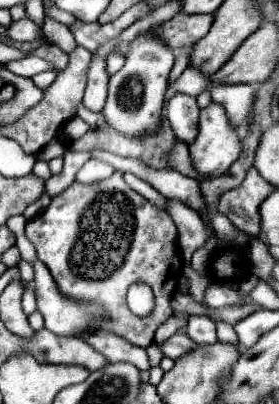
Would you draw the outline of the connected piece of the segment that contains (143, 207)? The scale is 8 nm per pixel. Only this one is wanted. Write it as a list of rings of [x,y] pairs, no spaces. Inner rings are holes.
[[[115,171],[111,177],[97,181],[97,183],[89,183],[89,185],[75,181],[69,189],[55,195],[49,207],[41,215],[27,221],[25,235],[35,245],[37,259],[49,267],[61,293],[65,293],[71,299],[99,301],[105,307],[105,311],[111,315],[111,321],[107,325],[101,325],[103,329],[109,329],[111,333],[119,337],[125,337],[133,345],[147,347],[153,343],[155,329],[161,323],[165,323],[173,313],[169,301],[171,301],[171,295],[176,291],[175,283],[182,269],[182,258],[177,243],[175,243],[177,227],[167,211],[153,207],[139,193],[135,193],[125,183],[121,171]],[[133,283],[147,283],[153,289],[155,309],[149,317],[133,315],[125,303],[127,289]]]

